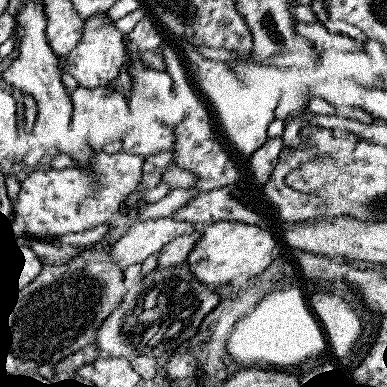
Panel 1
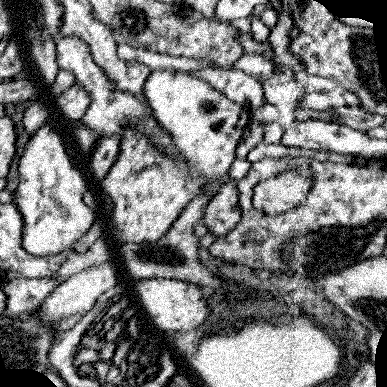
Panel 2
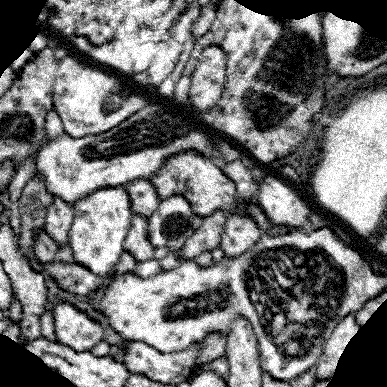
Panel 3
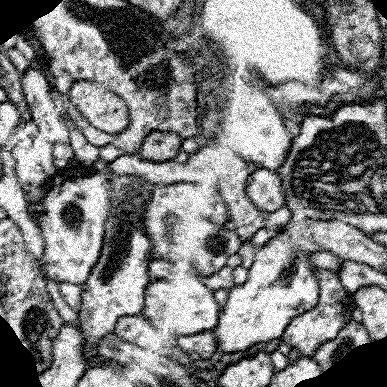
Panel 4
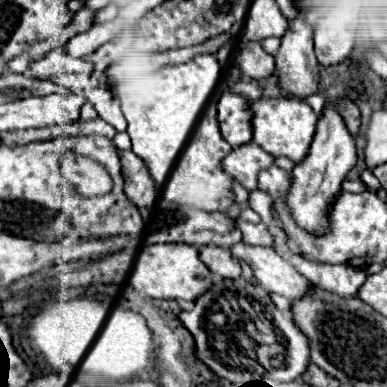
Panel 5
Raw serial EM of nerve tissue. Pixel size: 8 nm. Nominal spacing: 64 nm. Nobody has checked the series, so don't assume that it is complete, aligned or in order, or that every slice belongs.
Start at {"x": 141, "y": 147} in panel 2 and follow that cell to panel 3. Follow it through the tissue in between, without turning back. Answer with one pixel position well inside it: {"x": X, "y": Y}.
{"x": 202, "y": 182}

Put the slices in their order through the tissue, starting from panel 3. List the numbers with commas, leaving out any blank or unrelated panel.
3, 4, 2, 5, 1

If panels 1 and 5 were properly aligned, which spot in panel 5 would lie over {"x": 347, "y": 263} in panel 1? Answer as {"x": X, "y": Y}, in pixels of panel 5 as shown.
{"x": 54, "y": 273}

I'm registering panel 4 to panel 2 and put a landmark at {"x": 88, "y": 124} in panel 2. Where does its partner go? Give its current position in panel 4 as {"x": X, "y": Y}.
{"x": 139, "y": 303}

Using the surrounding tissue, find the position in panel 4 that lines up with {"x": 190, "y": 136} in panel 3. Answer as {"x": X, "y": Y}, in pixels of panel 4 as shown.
{"x": 148, "y": 192}

